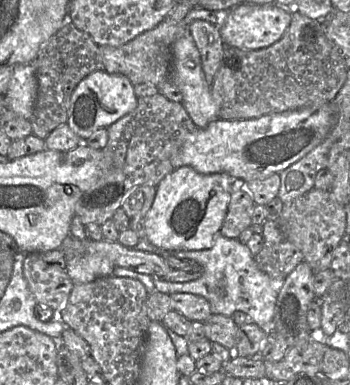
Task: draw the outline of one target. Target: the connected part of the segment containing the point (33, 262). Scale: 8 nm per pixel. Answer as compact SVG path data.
M26 254L23 275L36 302L53 310L63 308L74 283L60 268L47 264L40 254Z

